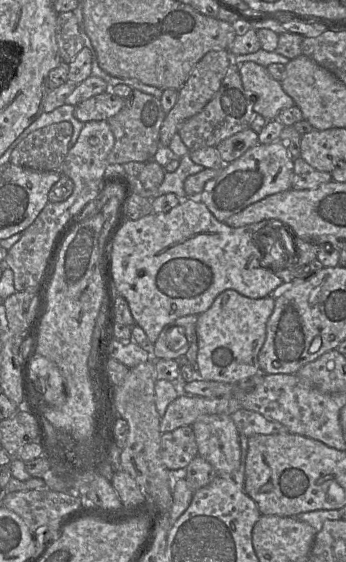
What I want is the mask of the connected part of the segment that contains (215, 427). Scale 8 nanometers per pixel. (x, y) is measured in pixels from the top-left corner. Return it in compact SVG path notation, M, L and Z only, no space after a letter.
M231 415L200 416L192 425L198 455L207 460L219 474L232 475L240 466L239 431Z

